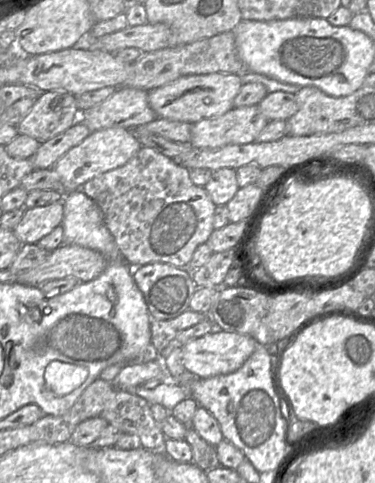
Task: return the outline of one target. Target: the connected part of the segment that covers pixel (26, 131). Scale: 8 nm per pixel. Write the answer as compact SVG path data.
M66 91L39 94L24 119L16 126L18 133L45 142L70 128L79 119L74 95Z

